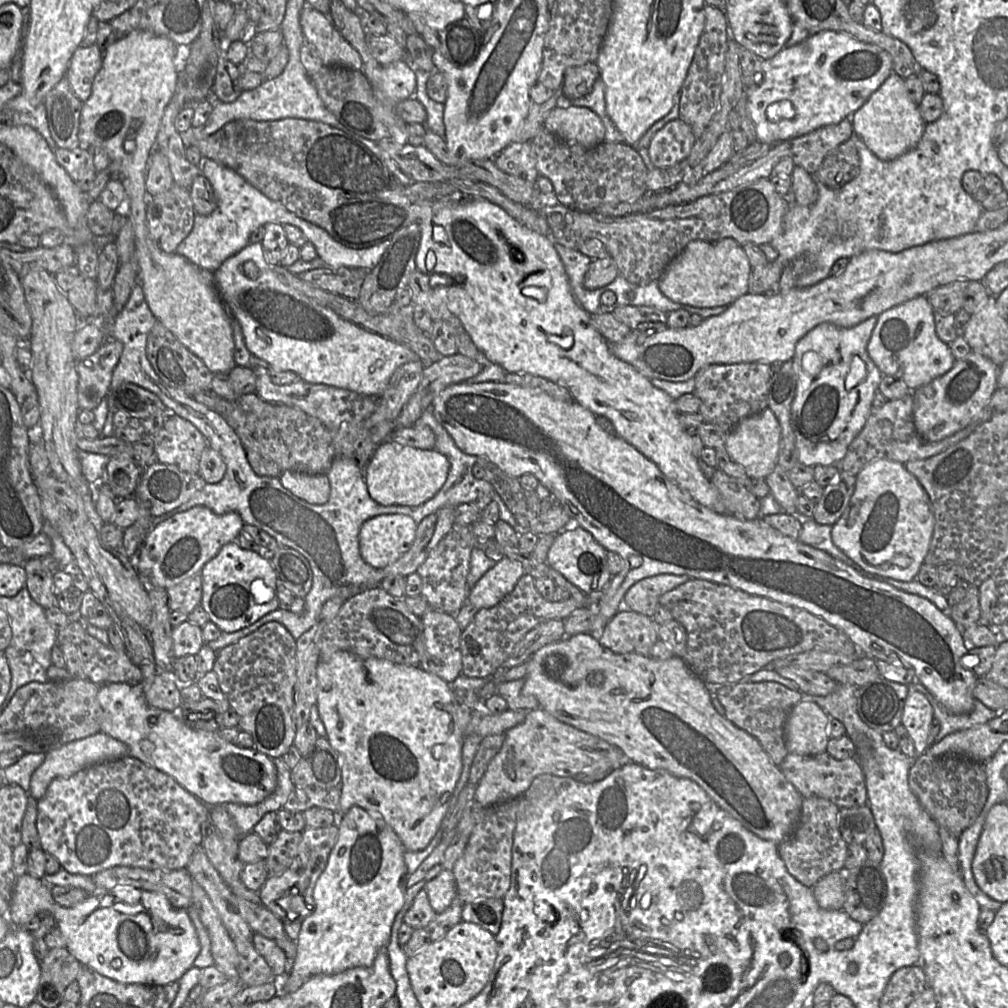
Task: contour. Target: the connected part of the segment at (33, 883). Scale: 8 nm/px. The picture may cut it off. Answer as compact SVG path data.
M28 873L19 876L16 879L7 916L12 926L23 927L43 911L54 915L56 926L65 938L66 948L82 965L120 983L166 985L178 982L193 967L201 951L200 940L188 911L175 908L161 893L132 886L117 886L104 893L89 894L84 901L74 906L62 907L54 901L51 887L41 879L34 878Z

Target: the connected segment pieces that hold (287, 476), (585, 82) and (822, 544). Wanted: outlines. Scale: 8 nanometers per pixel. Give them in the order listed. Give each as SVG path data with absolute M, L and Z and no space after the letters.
M283 471L279 477L284 488L309 504L323 505L330 495L330 485L324 474Z
M596 62L569 67L564 75L561 94L569 101L584 97L592 91L599 77L600 72Z
M803 518L802 527L797 540L803 544L828 553L848 566L860 569L849 557L834 545L831 538L831 530L832 526L830 525L821 525L813 519Z

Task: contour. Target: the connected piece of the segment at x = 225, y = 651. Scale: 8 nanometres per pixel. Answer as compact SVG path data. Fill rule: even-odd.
M278 622L262 625L251 634L217 651L212 670L230 707L238 715L239 729L252 736L257 751L271 759L281 758L292 746L297 731L294 722L296 640L289 631Z

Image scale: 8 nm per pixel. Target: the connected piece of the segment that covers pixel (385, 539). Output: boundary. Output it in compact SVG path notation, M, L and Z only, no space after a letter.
M401 514L379 515L365 521L359 533L362 559L375 569L393 564L410 549L417 525Z

